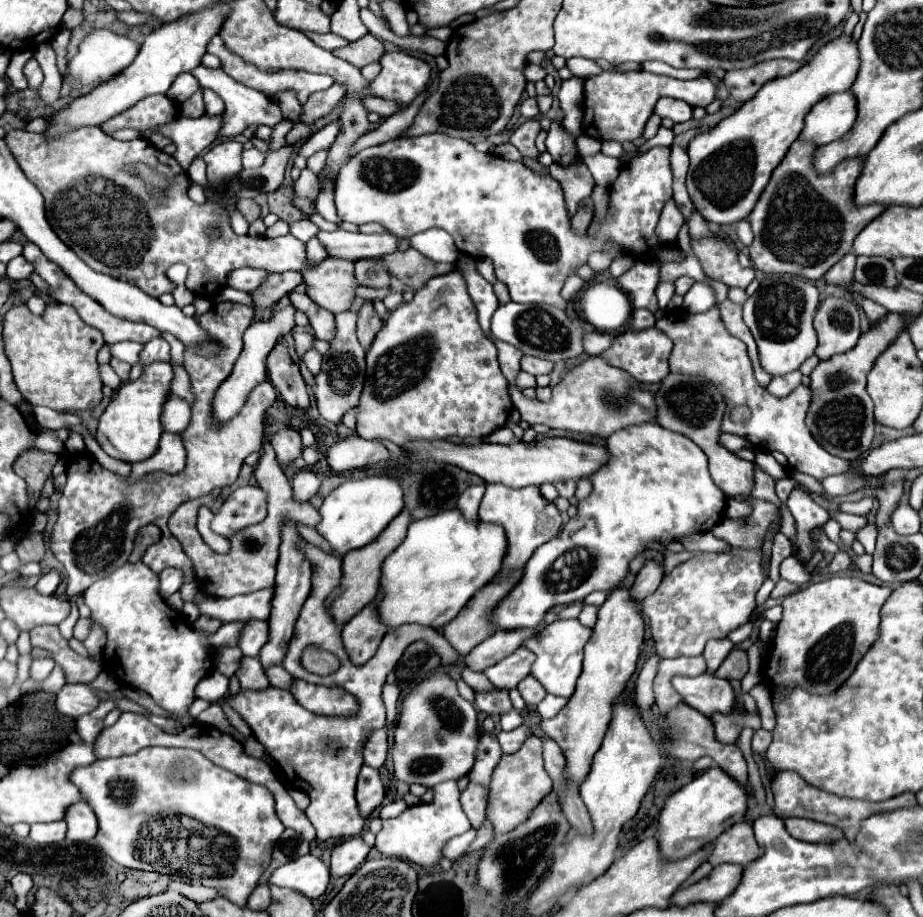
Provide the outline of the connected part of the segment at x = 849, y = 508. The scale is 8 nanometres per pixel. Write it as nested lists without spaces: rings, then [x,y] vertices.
[[[866,496],[858,502],[844,502],[840,504],[840,510],[842,512],[850,512],[850,514],[868,514],[872,510],[872,504],[874,504],[874,498],[872,496]]]

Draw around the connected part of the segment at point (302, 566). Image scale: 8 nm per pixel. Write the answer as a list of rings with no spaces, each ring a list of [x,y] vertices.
[[[286,522],[282,530],[282,544],[280,544],[280,560],[278,560],[278,574],[276,574],[276,586],[274,586],[274,596],[272,596],[272,610],[268,618],[268,628],[270,628],[270,638],[264,644],[264,650],[260,650],[260,662],[262,668],[268,670],[268,666],[280,666],[284,660],[284,654],[288,652],[288,642],[292,638],[292,628],[296,624],[296,618],[300,614],[300,608],[310,592],[310,562],[296,550],[298,532],[292,522]]]

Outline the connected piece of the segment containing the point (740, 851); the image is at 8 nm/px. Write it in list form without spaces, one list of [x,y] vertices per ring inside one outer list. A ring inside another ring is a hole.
[[[740,822],[730,826],[724,834],[716,838],[716,846],[708,858],[712,866],[720,864],[748,864],[760,856],[760,846],[754,840],[752,826],[748,822]]]

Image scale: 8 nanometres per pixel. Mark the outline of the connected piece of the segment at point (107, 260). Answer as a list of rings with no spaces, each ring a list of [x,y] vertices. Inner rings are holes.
[[[88,126],[72,130],[54,142],[48,142],[44,134],[12,130],[4,136],[4,142],[26,178],[44,196],[46,218],[52,230],[96,272],[132,282],[146,294],[158,298],[176,288],[166,276],[166,270],[176,262],[188,266],[186,288],[198,296],[220,292],[228,272],[242,266],[268,272],[300,270],[308,286],[306,294],[332,314],[348,310],[354,300],[354,264],[326,258],[318,266],[308,268],[304,264],[306,244],[292,234],[274,240],[256,240],[234,234],[226,206],[236,206],[240,198],[220,198],[220,194],[216,194],[216,182],[224,182],[224,178],[232,178],[232,174],[242,170],[242,144],[236,140],[218,142],[203,156],[206,176],[216,198],[216,202],[206,200],[204,204],[196,204],[188,198],[188,176],[180,164],[172,158],[170,170],[170,156],[144,138],[120,142],[106,136],[100,128]],[[136,164],[146,164],[168,180],[164,196],[148,196],[144,180],[132,172],[132,166]],[[208,226],[218,226],[222,234],[208,240],[204,234]]]

